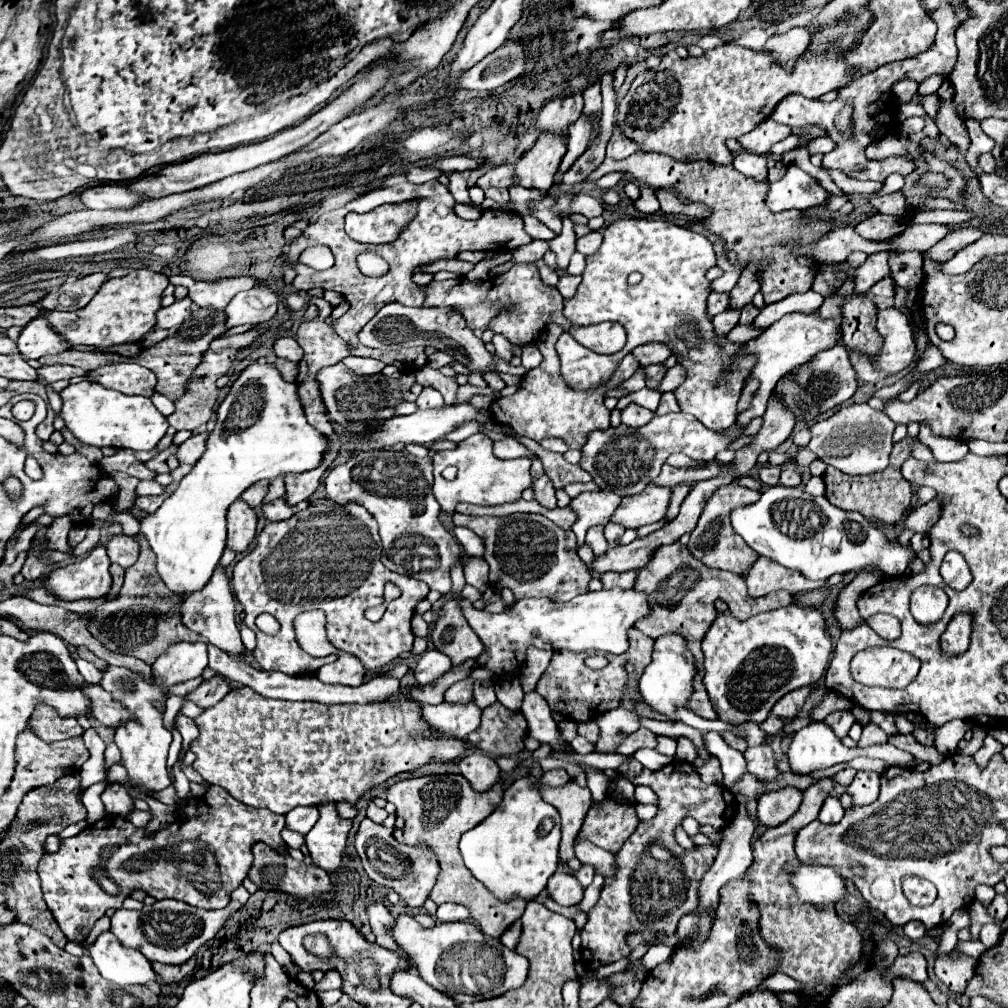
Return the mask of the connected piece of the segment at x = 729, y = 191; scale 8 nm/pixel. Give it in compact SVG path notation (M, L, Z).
M636 152L624 160L606 158L588 178L588 184L596 184L598 178L610 172L626 172L634 176L638 182L650 184L654 188L674 190L678 196L692 200L692 202L704 202L712 208L712 216L702 222L702 226L716 236L724 238L728 258L732 264L754 264L764 266L762 272L761 288L764 294L764 302L772 304L778 302L790 294L796 292L808 292L812 286L812 274L816 274L818 264L812 264L812 260L796 260L790 251L800 246L814 244L814 240L820 240L828 234L832 222L824 220L810 220L804 218L798 210L786 210L786 212L772 212L762 196L762 182L752 180L734 166L722 166L712 162L696 162L696 164L684 164L670 156L656 154L656 152Z

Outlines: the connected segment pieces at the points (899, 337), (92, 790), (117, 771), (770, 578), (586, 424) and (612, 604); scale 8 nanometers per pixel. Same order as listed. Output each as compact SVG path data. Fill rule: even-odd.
M896 308L882 310L878 312L878 332L882 334L884 342L872 362L878 362L880 370L884 370L886 376L908 368L916 354L914 332L908 318Z
M103 780L89 787L83 794L82 802L87 810L85 820L89 825L95 824L105 816L104 805L100 799L100 794L105 788L106 784Z
M117 762L113 764L106 775L110 782L123 782L128 778L128 774L124 766L122 766L121 762Z
M762 556L748 570L744 582L748 586L748 598L760 598L774 590L788 590L790 594L796 594L802 590L814 590L824 586L824 582L812 584L810 580L804 580L800 572L792 572L784 566L772 564L772 560L764 560Z
M548 324L540 336L540 340L536 342L536 348L542 352L542 362L540 366L536 366L534 370L530 370L524 376L524 382L520 384L518 392L496 400L490 410L492 410L492 418L496 424L502 426L510 426L514 428L518 434L528 436L536 442L544 440L544 438L562 438L564 442L568 442L568 446L572 450L580 450L584 444L584 436L592 430L606 430L610 426L610 410L606 406L602 406L602 394L610 388L616 388L618 384L622 384L624 380L628 380L634 372L636 372L636 362L632 360L630 354L618 364L616 372L612 374L612 378L602 384L596 386L594 390L586 390L586 392L578 392L574 388L568 386L568 382L562 378L560 368L556 368L556 350L554 344L560 336L560 328L556 324Z
M455 564L451 570L452 588L450 596L456 596L460 608L468 624L474 631L484 631L484 645L488 646L488 654L482 654L476 660L478 668L490 668L496 676L516 674L526 658L526 648L554 648L554 650L602 650L610 654L624 654L628 650L628 630L634 624L650 614L650 602L644 592L634 588L630 590L598 590L574 596L568 602L552 602L552 600L520 600L512 610L490 614L472 608L472 604L460 595L466 584L463 566Z

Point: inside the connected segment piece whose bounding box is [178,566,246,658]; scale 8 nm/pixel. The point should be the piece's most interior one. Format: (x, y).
(211, 612)

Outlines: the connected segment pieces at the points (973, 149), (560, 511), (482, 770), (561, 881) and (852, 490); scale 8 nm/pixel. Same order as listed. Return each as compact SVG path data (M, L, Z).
M966 124L966 128L968 128L968 134L970 134L970 138L972 138L972 146L970 146L970 150L968 150L966 162L974 168L974 172L978 172L976 156L982 154L982 152L990 152L990 150L994 148L994 140L990 140L990 138L982 132L980 124Z
M566 506L566 508L554 508L554 510L542 510L542 514L546 514L550 520L568 520L566 524L568 526L572 526L574 522L576 522L576 512L570 508L570 506Z
M480 752L464 756L464 760L460 760L458 768L476 792L488 792L494 784L498 784L502 780L496 760L492 756L480 754Z
M556 872L550 878L546 890L552 896L552 900L558 902L560 906L574 906L582 900L582 894L584 894L584 888L580 886L580 882L566 872Z
M904 438L902 442L894 444L890 464L882 472L867 476L848 476L848 474L842 474L840 470L828 466L828 470L824 474L824 482L826 482L826 498L830 500L830 504L834 504L846 512L860 512L862 516L866 516L870 520L878 520L882 524L896 526L904 518L904 512L908 510L908 506L912 502L912 484L908 484L900 474L900 466L904 464L904 460L908 460L912 456L910 444L912 444L910 438Z

